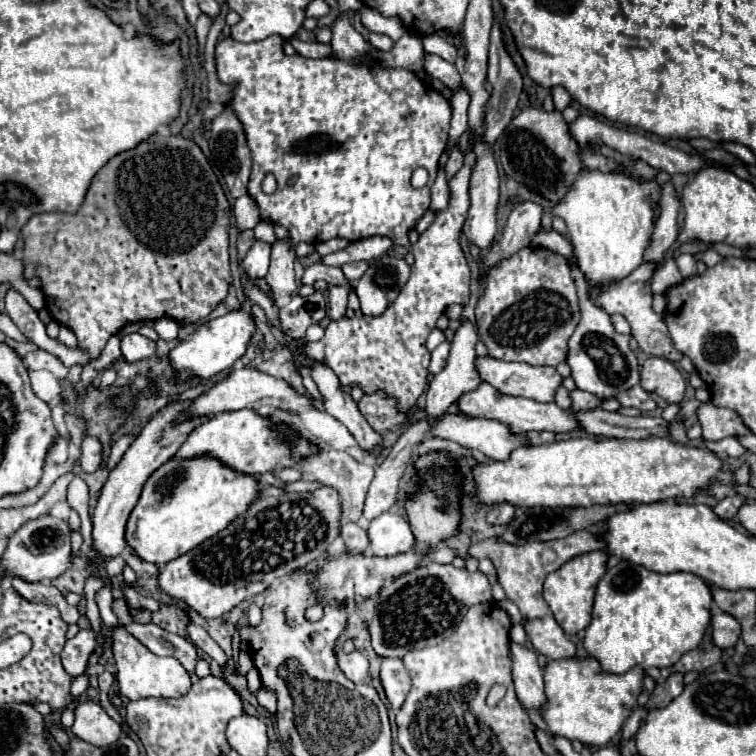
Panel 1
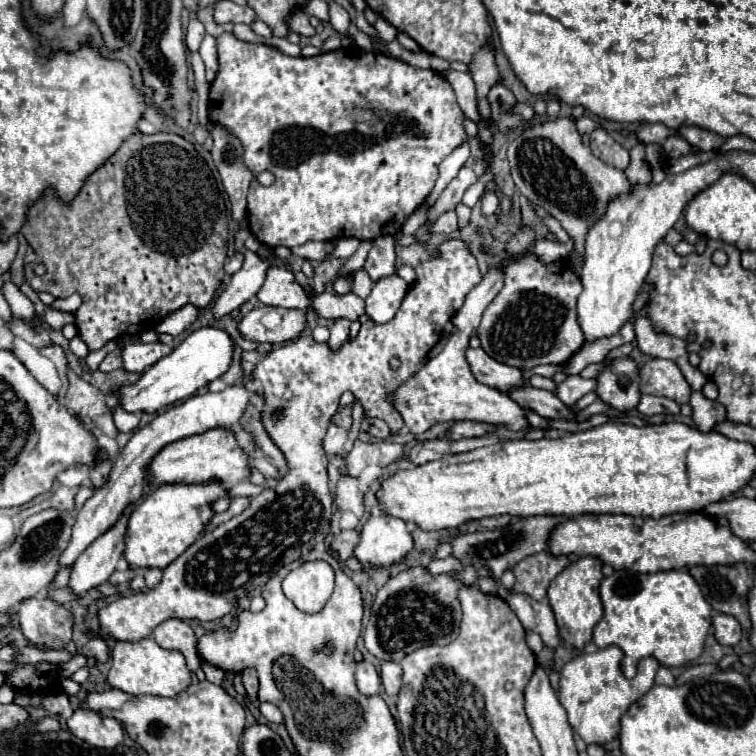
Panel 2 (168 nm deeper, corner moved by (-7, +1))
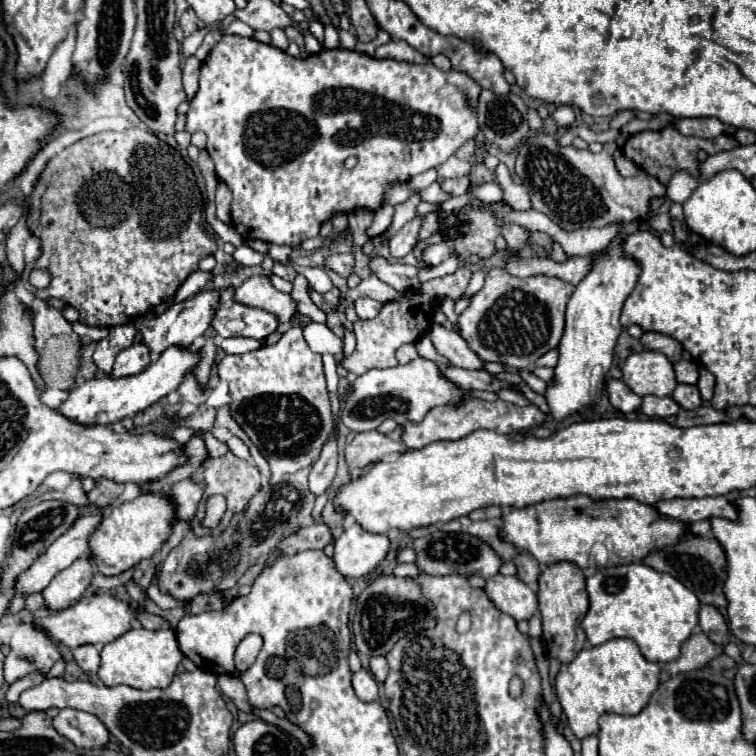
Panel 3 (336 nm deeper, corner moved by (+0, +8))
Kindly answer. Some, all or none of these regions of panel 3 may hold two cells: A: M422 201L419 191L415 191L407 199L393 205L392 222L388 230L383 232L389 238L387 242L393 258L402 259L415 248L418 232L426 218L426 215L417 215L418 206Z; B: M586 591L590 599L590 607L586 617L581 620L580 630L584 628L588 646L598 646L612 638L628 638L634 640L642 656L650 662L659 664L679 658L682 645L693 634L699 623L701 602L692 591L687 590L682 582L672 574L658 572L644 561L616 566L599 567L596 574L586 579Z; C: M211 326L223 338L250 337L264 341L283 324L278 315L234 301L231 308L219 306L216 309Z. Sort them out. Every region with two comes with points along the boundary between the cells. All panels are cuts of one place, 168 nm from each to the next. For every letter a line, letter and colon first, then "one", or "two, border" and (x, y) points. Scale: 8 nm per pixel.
A: two, border (416, 215), (402, 225), (394, 235), (388, 237)
B: one
C: one

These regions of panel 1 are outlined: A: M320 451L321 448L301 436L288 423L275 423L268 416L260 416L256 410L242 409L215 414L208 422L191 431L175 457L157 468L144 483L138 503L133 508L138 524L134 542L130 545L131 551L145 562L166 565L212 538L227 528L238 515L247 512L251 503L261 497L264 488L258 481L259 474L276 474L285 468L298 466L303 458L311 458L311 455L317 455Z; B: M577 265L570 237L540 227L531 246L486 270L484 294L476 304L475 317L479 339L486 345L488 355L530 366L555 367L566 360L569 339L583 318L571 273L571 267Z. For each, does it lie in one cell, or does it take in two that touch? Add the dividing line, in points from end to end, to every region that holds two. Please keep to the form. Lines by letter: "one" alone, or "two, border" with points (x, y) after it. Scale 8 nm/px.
A: two, border (175, 457), (199, 456), (206, 452), (231, 468), (237, 469), (240, 472), (257, 475)
B: two, border (530, 246), (545, 247), (555, 253), (560, 253), (572, 265)

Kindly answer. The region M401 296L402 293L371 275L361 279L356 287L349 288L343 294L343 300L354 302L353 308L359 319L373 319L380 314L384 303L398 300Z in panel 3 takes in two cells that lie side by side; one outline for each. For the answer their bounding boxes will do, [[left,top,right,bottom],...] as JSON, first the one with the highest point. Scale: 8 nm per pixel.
[[343,275,402,303],[353,297,384,319]]

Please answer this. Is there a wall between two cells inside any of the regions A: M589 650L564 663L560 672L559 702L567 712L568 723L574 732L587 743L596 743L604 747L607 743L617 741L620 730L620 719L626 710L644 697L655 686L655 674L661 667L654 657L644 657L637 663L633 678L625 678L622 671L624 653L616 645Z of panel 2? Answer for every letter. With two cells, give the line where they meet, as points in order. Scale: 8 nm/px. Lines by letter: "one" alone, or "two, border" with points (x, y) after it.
A: one

